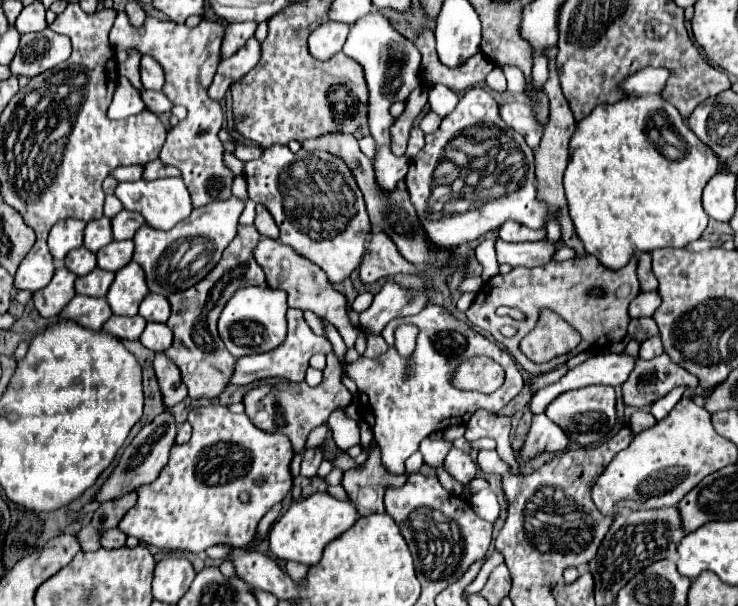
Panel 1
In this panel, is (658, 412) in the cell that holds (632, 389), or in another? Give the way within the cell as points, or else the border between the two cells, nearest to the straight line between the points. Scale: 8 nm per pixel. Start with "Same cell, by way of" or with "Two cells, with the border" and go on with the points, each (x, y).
Two cells, with the border (649, 408), (653, 404), (656, 404), (660, 399), (663, 399), (666, 395), (668, 395), (668, 393), (671, 393), (675, 388), (686, 386), (688, 389)

